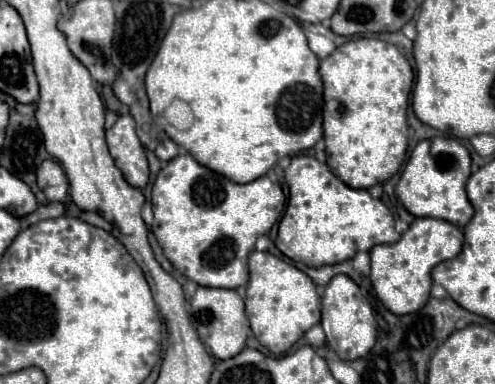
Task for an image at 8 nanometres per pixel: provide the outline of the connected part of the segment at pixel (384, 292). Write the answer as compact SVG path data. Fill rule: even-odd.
M431 217L415 219L397 243L377 245L371 249L369 277L379 301L395 315L407 315L419 311L429 299L429 289L433 285L431 269L441 261L459 255L461 247L463 247L463 233L455 225Z

